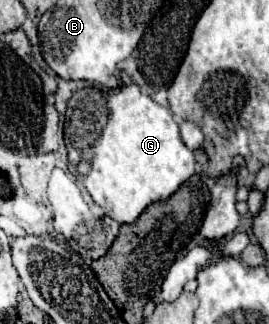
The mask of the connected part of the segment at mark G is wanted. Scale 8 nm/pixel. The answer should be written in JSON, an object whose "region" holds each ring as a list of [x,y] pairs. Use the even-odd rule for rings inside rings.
{"region":[[[136,84],[120,86],[114,92],[100,88],[78,90],[68,102],[64,140],[70,162],[68,170],[88,190],[104,214],[120,224],[136,222],[150,204],[168,200],[196,172],[194,152],[184,146],[172,112],[164,106],[158,106],[150,96],[142,94]]]}

